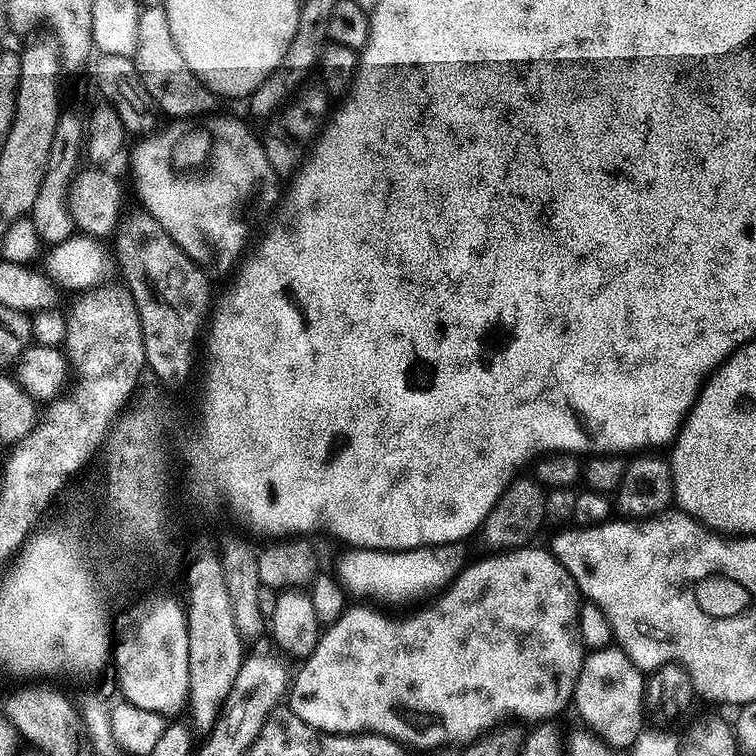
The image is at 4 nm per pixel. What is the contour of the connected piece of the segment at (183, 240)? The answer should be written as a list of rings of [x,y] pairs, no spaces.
[[[216,120],[209,128],[188,128],[173,136],[162,132],[137,143],[140,145],[132,152],[132,180],[144,203],[143,211],[153,216],[158,226],[162,226],[173,242],[209,277],[231,273],[249,247],[248,224],[244,221],[248,199],[256,183],[270,172],[264,145],[255,141],[253,134],[238,120]]]

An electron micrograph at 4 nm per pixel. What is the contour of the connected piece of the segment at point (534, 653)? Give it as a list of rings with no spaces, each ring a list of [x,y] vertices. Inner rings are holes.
[[[525,546],[522,548],[513,548],[511,550],[500,550],[495,554],[488,554],[485,560],[473,559],[463,570],[453,577],[451,583],[447,585],[439,593],[441,595],[437,598],[433,604],[428,604],[425,608],[417,610],[413,616],[408,616],[405,620],[395,620],[392,616],[387,616],[384,612],[379,612],[376,608],[367,608],[367,603],[360,602],[357,608],[352,606],[345,607],[340,617],[334,621],[333,624],[327,625],[320,633],[320,641],[318,646],[314,646],[314,650],[303,661],[304,664],[300,669],[295,669],[294,675],[290,680],[290,691],[286,696],[287,707],[291,708],[292,713],[298,718],[302,718],[302,722],[306,722],[311,728],[316,728],[320,732],[343,732],[345,734],[359,734],[362,732],[372,732],[375,736],[385,736],[391,740],[397,740],[398,743],[405,746],[409,746],[411,749],[415,748],[433,748],[433,750],[439,750],[445,746],[464,746],[473,740],[477,740],[483,732],[487,732],[489,728],[495,727],[499,722],[505,721],[507,718],[515,718],[517,721],[525,722],[524,720],[532,720],[531,722],[546,722],[551,718],[550,716],[556,715],[562,708],[570,704],[576,691],[576,678],[580,673],[580,665],[582,663],[582,648],[578,643],[577,633],[574,631],[574,615],[576,612],[576,604],[572,602],[572,596],[574,597],[574,585],[568,578],[568,572],[565,571],[559,563],[557,563],[555,556],[551,551],[548,551],[545,547],[536,548],[537,546]]]

